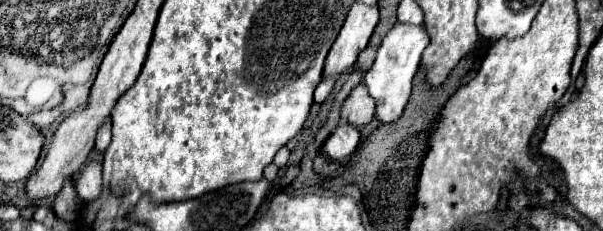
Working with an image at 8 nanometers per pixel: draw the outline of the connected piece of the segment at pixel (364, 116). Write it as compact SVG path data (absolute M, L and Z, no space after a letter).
M357 85L341 105L341 119L361 127L373 119L373 99L365 93L365 85Z

